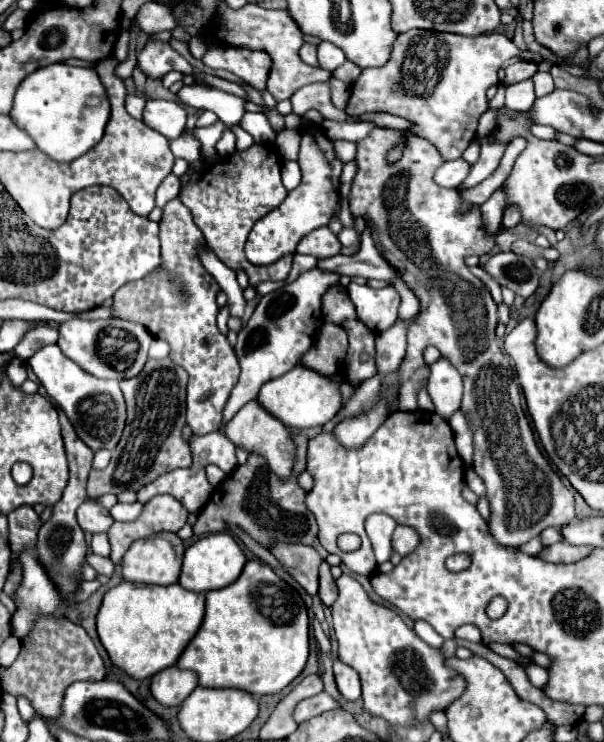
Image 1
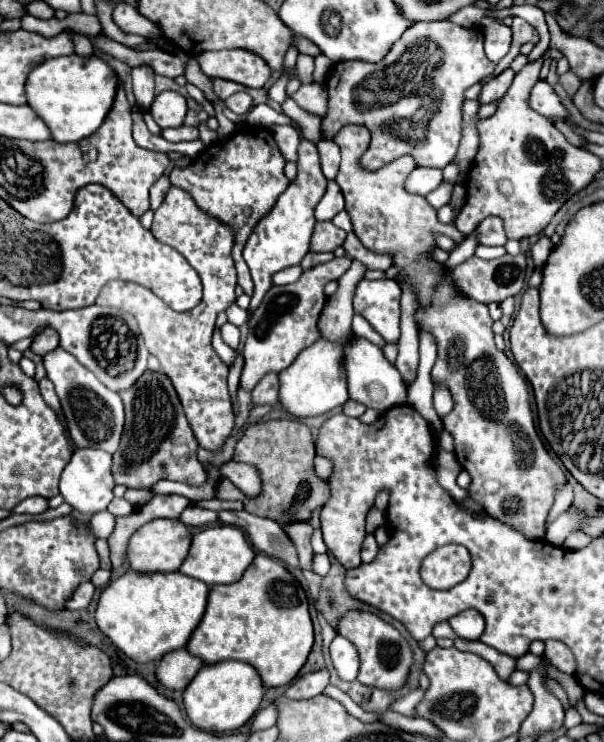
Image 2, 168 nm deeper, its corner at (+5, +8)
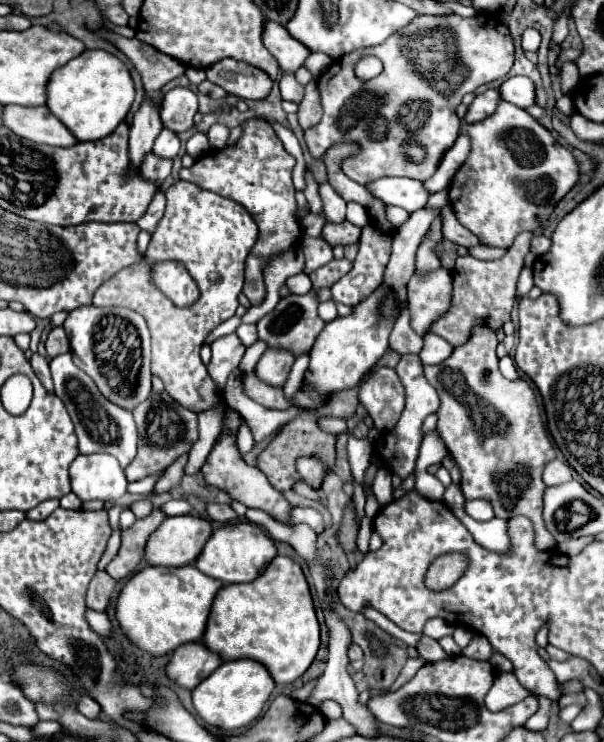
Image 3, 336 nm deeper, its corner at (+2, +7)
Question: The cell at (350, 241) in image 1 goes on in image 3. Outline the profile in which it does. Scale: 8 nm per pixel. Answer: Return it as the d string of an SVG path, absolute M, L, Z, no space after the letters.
M328 181L320 185L320 197L322 197L324 213L326 213L328 221L332 221L332 223L346 221L346 201L336 195L336 191L330 187Z

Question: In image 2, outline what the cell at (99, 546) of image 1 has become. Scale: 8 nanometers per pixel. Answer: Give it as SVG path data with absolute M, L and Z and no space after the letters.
M101 512L91 518L91 532L97 538L109 538L115 530L115 516L111 512Z

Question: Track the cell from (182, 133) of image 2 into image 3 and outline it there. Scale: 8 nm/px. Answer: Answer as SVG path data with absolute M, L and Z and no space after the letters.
M164 129L164 131L158 135L152 151L154 151L158 157L170 157L170 159L176 157L178 151L180 151L180 139L178 139L178 135L176 135L174 131L170 131L170 129Z

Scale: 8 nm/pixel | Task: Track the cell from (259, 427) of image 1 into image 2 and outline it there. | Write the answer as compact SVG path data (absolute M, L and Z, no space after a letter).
M275 372L265 374L253 388L255 404L277 404L279 402L279 376Z

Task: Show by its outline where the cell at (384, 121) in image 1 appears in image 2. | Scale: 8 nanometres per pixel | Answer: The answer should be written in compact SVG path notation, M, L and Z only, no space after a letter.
M307 84L301 86L295 94L291 94L291 98L305 108L311 114L319 114L323 116L327 110L327 96L325 96L325 86L323 84Z

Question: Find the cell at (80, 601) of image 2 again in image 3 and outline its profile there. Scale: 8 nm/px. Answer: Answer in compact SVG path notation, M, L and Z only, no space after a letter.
M86 609L86 621L90 623L90 627L98 633L98 635L110 635L110 621L106 617L106 613L94 611L94 609Z

